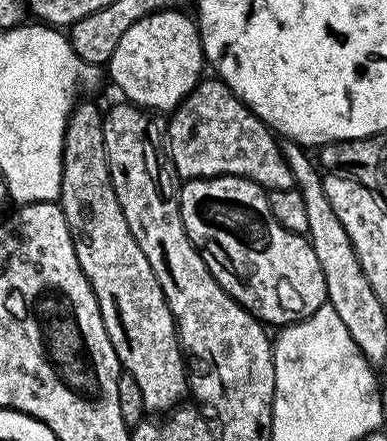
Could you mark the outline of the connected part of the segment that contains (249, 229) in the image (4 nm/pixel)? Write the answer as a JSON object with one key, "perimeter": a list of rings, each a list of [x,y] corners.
{"perimeter":[[[218,175],[212,179],[188,179],[179,189],[179,208],[181,209],[181,221],[185,225],[185,233],[189,233],[189,241],[195,246],[197,253],[201,253],[201,257],[205,261],[209,273],[213,273],[215,280],[217,280],[246,311],[251,312],[256,319],[267,325],[272,325],[271,323],[279,323],[278,325],[297,323],[301,319],[308,319],[317,308],[327,303],[325,273],[321,273],[321,261],[317,261],[317,253],[313,253],[310,242],[308,242],[304,236],[298,235],[297,233],[289,233],[289,229],[277,225],[277,217],[273,217],[273,213],[269,209],[267,191],[260,187],[258,183],[254,183],[252,179],[242,179],[236,175]]]}

